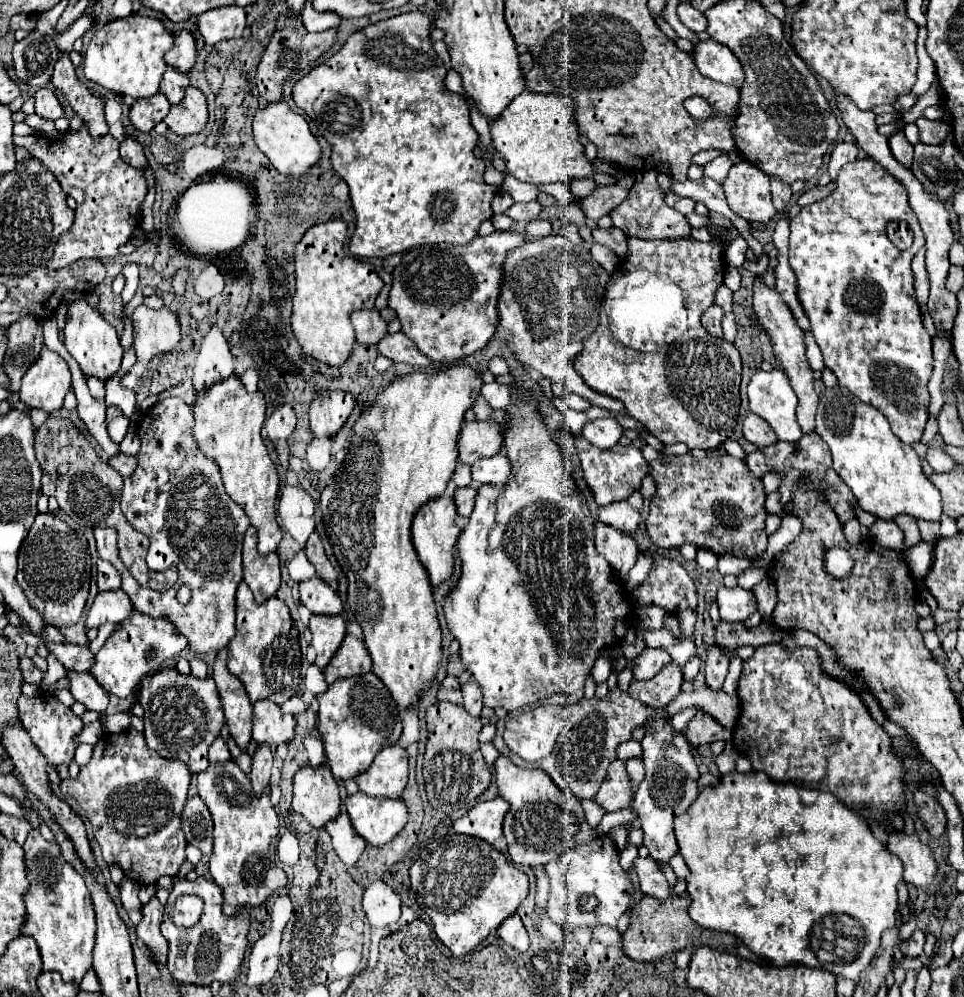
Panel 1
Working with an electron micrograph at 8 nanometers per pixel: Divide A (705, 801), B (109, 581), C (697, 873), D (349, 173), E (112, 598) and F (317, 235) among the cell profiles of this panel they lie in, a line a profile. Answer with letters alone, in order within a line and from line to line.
A C
B
D
E
F

